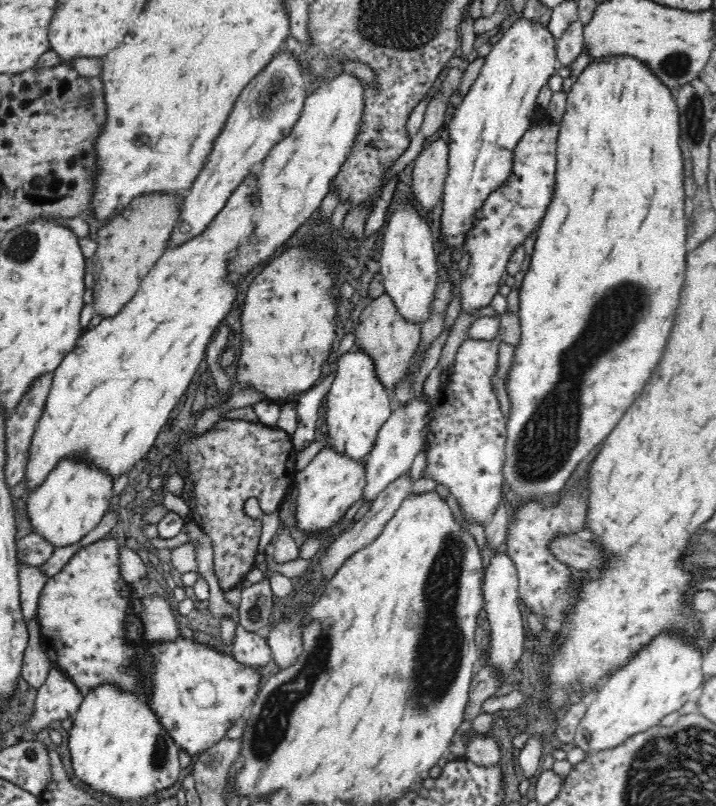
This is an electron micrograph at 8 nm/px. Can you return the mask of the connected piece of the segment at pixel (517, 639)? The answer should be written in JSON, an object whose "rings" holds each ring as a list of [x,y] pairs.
{"rings":[[[496,553],[489,560],[488,568],[485,568],[483,581],[484,610],[490,632],[485,639],[483,663],[490,667],[494,677],[498,679],[498,690],[504,685],[504,680],[510,676],[514,664],[522,656],[522,646],[524,646],[524,620],[520,611],[519,580],[518,571],[514,566],[514,561],[506,554]]]}

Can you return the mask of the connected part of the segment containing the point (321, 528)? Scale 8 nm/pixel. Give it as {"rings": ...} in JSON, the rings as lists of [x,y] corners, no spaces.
{"rings":[[[326,444],[324,450],[304,470],[295,474],[296,491],[293,499],[296,507],[296,528],[306,534],[328,534],[337,531],[341,518],[346,516],[348,510],[362,497],[362,488],[366,484],[364,466],[364,462],[354,461],[348,455],[340,455]]]}

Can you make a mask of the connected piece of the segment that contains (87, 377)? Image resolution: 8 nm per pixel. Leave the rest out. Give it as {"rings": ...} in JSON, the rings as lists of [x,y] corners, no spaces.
{"rings":[[[256,170],[236,187],[224,208],[200,236],[192,238],[184,246],[164,252],[164,256],[156,262],[156,268],[152,268],[152,272],[144,278],[144,284],[140,284],[140,292],[120,310],[120,314],[102,319],[97,326],[84,331],[74,350],[63,358],[54,372],[42,416],[28,446],[23,477],[28,494],[37,489],[42,483],[40,480],[48,476],[48,468],[52,468],[64,452],[80,454],[74,459],[84,460],[88,467],[100,469],[114,480],[131,472],[154,446],[156,436],[171,416],[170,412],[186,394],[188,384],[204,358],[210,336],[225,320],[236,300],[236,283],[226,283],[225,280],[227,263],[233,251],[248,247],[252,237],[254,217],[258,212],[258,199],[254,195]]]}

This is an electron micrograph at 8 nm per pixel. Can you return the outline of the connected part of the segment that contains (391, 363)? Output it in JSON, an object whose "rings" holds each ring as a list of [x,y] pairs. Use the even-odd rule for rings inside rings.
{"rings":[[[385,292],[380,298],[372,299],[363,309],[353,332],[355,348],[368,353],[368,357],[375,364],[375,374],[386,392],[395,392],[397,384],[407,377],[413,366],[414,354],[421,344],[421,326],[400,317],[397,306],[393,306],[393,301]]]}

